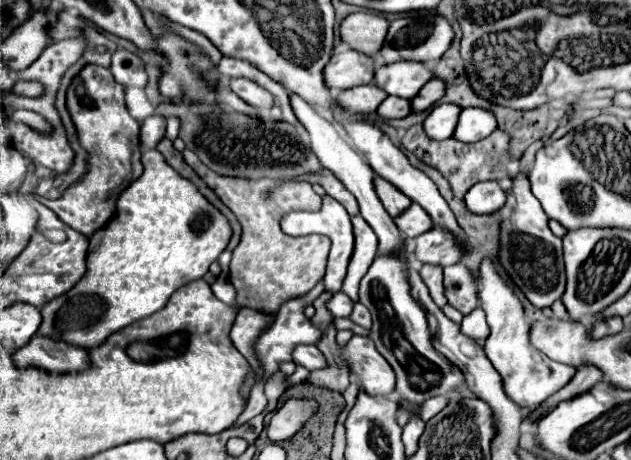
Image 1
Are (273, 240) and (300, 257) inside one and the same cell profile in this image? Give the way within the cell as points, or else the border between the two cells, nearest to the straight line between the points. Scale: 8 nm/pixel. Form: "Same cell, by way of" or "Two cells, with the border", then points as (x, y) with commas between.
Same cell, by way of (284, 254)

